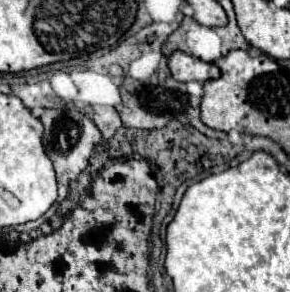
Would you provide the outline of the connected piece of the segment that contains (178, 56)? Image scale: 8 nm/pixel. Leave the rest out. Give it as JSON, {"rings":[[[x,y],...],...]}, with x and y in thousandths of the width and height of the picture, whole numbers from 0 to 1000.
{"rings":[[[603,175],[583,195],[583,236],[603,257],[603,271],[617,277],[721,277],[721,271],[748,271],[762,257],[755,229],[734,216],[707,216],[666,188],[645,188],[631,175]]]}

